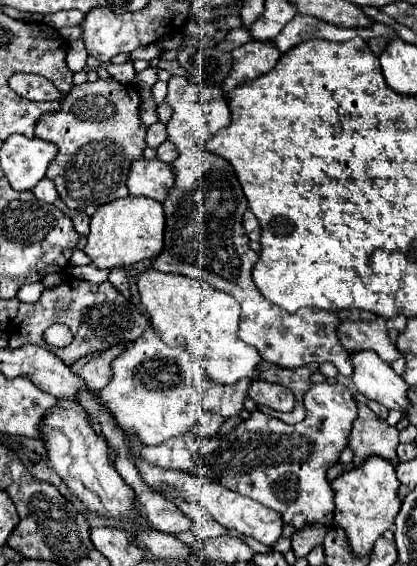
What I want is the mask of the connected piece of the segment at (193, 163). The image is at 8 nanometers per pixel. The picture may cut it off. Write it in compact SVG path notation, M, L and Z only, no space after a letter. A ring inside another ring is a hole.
M172 76L168 80L166 104L172 108L172 118L166 126L168 140L178 148L178 158L172 162L176 184L162 204L166 214L164 250L152 260L152 268L166 274L204 280L234 296L242 306L238 336L256 346L262 360L282 368L332 362L342 376L350 376L352 362L338 342L336 314L326 310L298 310L296 314L284 314L284 310L272 306L252 282L250 270L258 260L258 254L250 250L250 240L242 228L242 214L248 208L246 198L232 166L202 146L204 140L230 124L224 92L216 86L194 86L182 76ZM184 218L192 218L192 224L184 226Z

